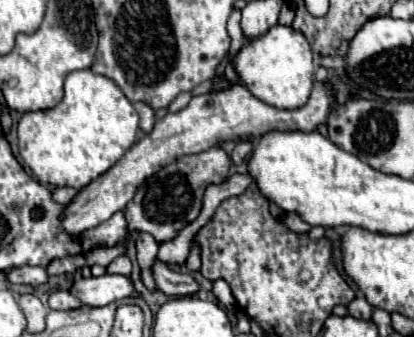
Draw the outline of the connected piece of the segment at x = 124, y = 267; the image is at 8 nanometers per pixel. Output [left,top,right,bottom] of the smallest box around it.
[108,255,132,275]

